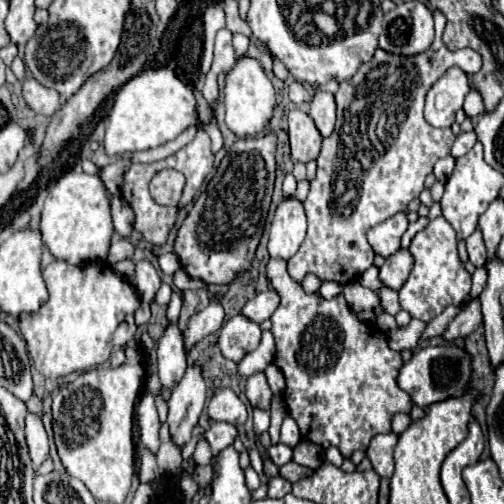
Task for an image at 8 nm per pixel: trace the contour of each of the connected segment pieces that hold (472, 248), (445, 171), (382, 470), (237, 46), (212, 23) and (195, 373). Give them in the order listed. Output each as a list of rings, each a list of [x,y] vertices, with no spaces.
[[[476,230],[468,240],[466,240],[466,250],[468,250],[468,258],[474,266],[482,266],[486,262],[486,248],[484,248],[484,240],[482,240],[482,232]]]
[[[446,156],[446,158],[440,158],[434,166],[434,174],[436,174],[436,180],[440,180],[442,184],[448,180],[448,176],[452,174],[452,168],[454,168],[456,160],[452,156]]]
[[[386,432],[386,434],[376,434],[370,442],[370,448],[366,450],[374,470],[384,476],[390,478],[394,472],[394,460],[392,460],[392,450],[396,446],[398,436],[394,432]]]
[[[233,34],[233,47],[235,49],[236,57],[247,53],[249,45],[249,38],[243,34]]]
[[[218,3],[211,4],[206,8],[202,15],[202,23],[203,53],[200,61],[200,71],[207,74],[213,62],[215,36],[220,28],[226,26],[224,11]]]
[[[194,362],[186,368],[182,380],[172,388],[168,398],[168,424],[174,442],[186,444],[190,440],[192,428],[200,418],[206,402],[206,382],[202,376],[202,366]]]

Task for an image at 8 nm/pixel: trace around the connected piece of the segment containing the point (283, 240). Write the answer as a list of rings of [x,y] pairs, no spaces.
[[[284,198],[274,214],[268,238],[268,252],[272,258],[290,260],[304,242],[308,222],[304,216],[304,204],[300,200]]]

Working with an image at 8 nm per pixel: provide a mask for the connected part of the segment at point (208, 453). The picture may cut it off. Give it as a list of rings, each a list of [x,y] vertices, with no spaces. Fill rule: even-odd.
[[[204,440],[198,442],[196,450],[194,450],[194,460],[198,466],[204,466],[204,464],[210,464],[210,458],[212,458],[212,450],[208,448],[208,444],[204,444]]]

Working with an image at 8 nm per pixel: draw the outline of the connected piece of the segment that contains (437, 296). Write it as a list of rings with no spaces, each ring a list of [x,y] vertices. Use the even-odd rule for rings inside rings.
[[[438,216],[436,220],[430,220],[428,226],[422,228],[412,238],[410,252],[414,256],[414,268],[412,268],[408,280],[404,282],[404,286],[400,288],[400,306],[406,312],[410,312],[412,318],[430,322],[446,306],[468,300],[470,274],[466,272],[464,264],[458,258],[456,232],[442,216]]]

